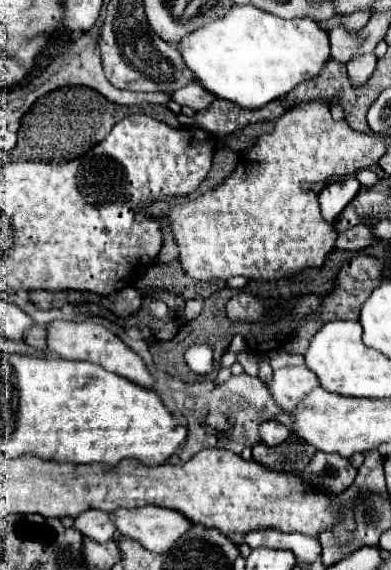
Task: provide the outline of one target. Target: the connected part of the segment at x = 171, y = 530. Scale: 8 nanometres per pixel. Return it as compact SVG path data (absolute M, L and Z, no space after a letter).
M147 505L137 509L117 509L113 513L115 527L121 535L135 539L153 553L167 551L193 523L179 511Z

